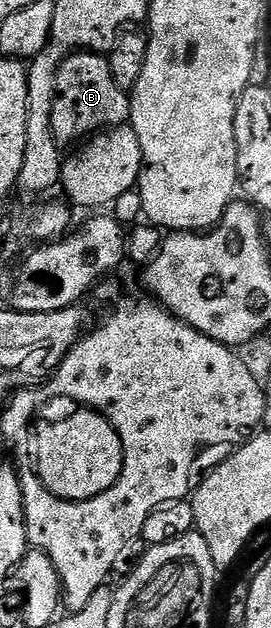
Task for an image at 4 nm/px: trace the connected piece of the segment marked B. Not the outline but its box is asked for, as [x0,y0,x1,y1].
[51,51,131,145]

